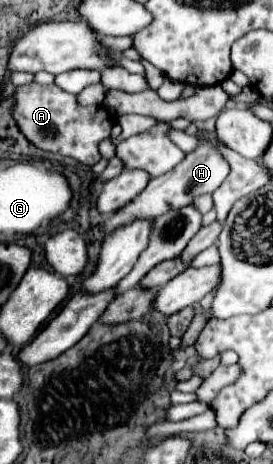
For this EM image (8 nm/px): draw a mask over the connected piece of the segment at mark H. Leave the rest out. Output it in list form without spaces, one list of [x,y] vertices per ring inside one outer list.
[[[199,140],[197,148],[189,154],[185,154],[181,164],[177,164],[171,172],[165,172],[159,178],[153,178],[147,184],[145,192],[141,192],[141,196],[137,196],[137,200],[133,200],[133,204],[125,206],[121,212],[117,212],[113,218],[109,218],[105,222],[105,230],[111,232],[113,228],[129,224],[137,218],[153,218],[153,216],[161,216],[169,210],[179,210],[183,206],[189,206],[197,196],[213,194],[223,184],[223,180],[229,176],[229,170],[231,170],[229,162],[223,158],[217,144],[211,144],[209,140]]]

